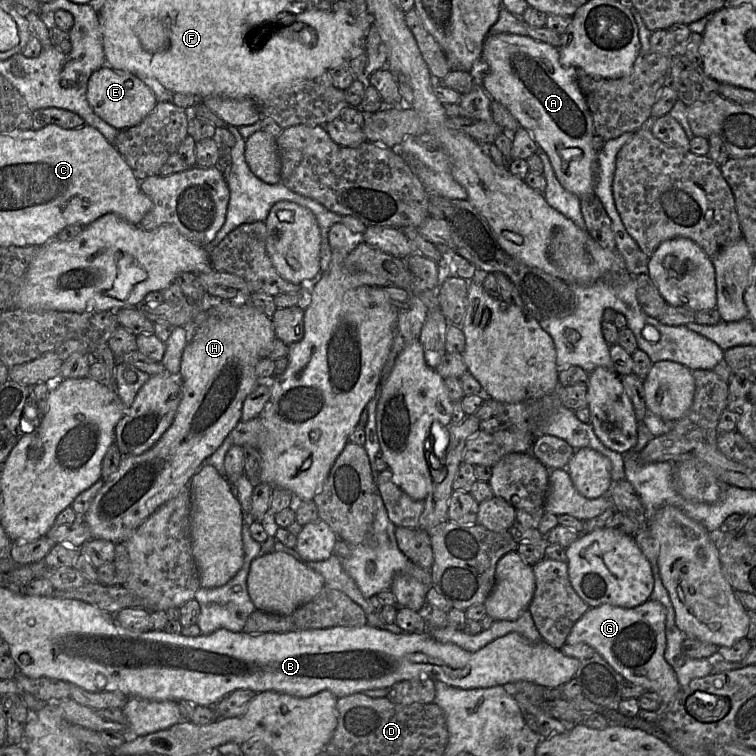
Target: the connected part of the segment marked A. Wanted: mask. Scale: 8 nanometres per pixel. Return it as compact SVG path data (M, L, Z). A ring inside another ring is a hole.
M509 33L488 34L481 59L487 64L487 71L482 77L486 93L492 100L505 106L517 120L519 127L532 135L538 147L547 154L562 187L579 198L594 194L598 152L592 147L592 138L595 135L593 118L577 82L577 68L561 64L558 48L534 40L528 35Z

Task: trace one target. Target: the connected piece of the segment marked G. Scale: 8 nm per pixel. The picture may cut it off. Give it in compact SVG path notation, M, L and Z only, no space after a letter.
M649 599L634 608L623 608L602 604L590 609L574 624L566 644L586 643L596 650L625 680L644 687L647 692L656 693L662 701L662 708L674 701L682 689L672 666L665 660L666 649L666 615L665 606L659 601Z

